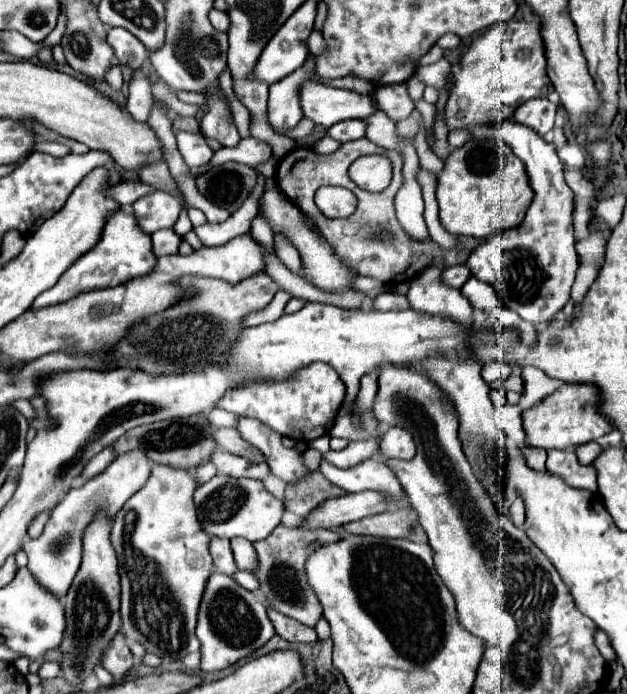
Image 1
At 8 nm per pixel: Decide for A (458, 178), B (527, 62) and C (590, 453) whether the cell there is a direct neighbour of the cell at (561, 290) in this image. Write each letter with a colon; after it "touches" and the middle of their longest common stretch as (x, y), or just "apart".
A: touches (529, 184)
B: touches (524, 124)
C: apart

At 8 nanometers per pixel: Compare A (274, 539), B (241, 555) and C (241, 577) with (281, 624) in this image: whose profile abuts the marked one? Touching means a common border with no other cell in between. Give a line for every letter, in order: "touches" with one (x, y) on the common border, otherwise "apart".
A: touches (290, 617)
B: apart
C: apart

